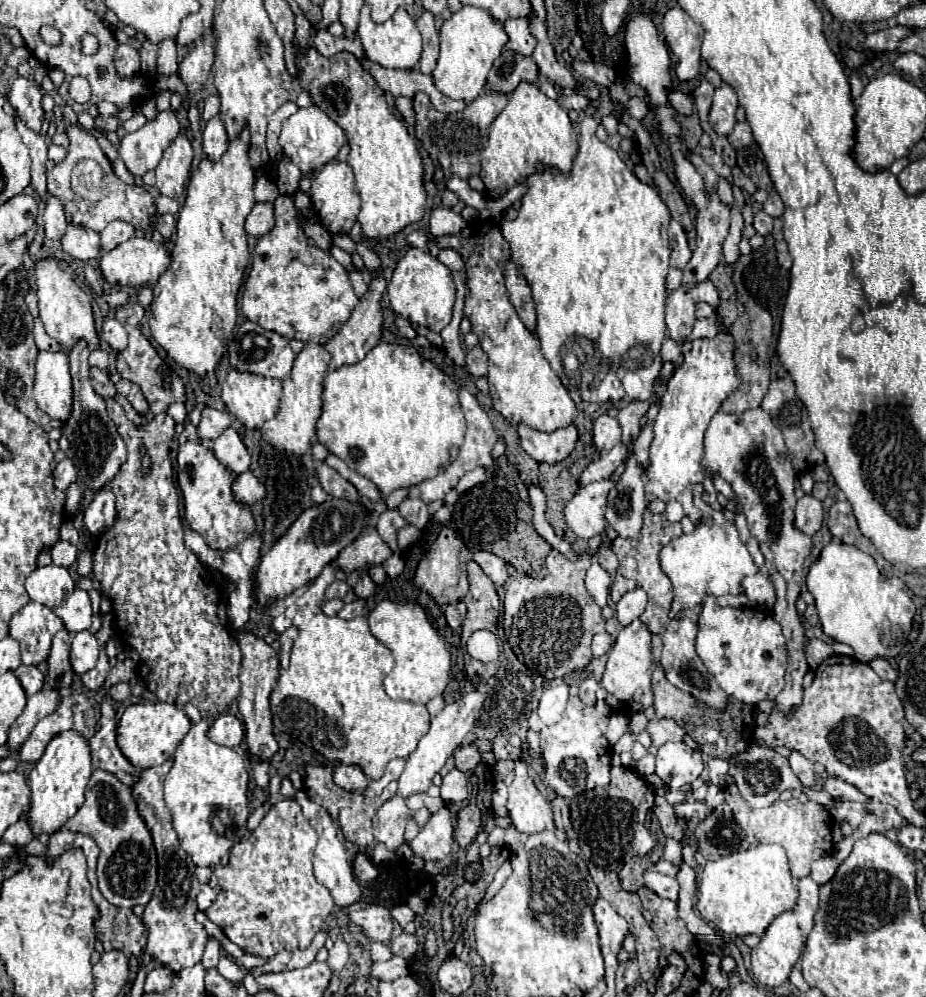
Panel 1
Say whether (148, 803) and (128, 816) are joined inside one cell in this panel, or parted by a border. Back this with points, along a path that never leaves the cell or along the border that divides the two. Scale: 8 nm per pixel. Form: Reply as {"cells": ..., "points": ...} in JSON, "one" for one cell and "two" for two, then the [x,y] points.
{"cells":"two","points":[[131,786],[132,797],[140,815],[146,822],[147,828],[150,830],[154,847],[156,848],[158,878],[153,892]]}

